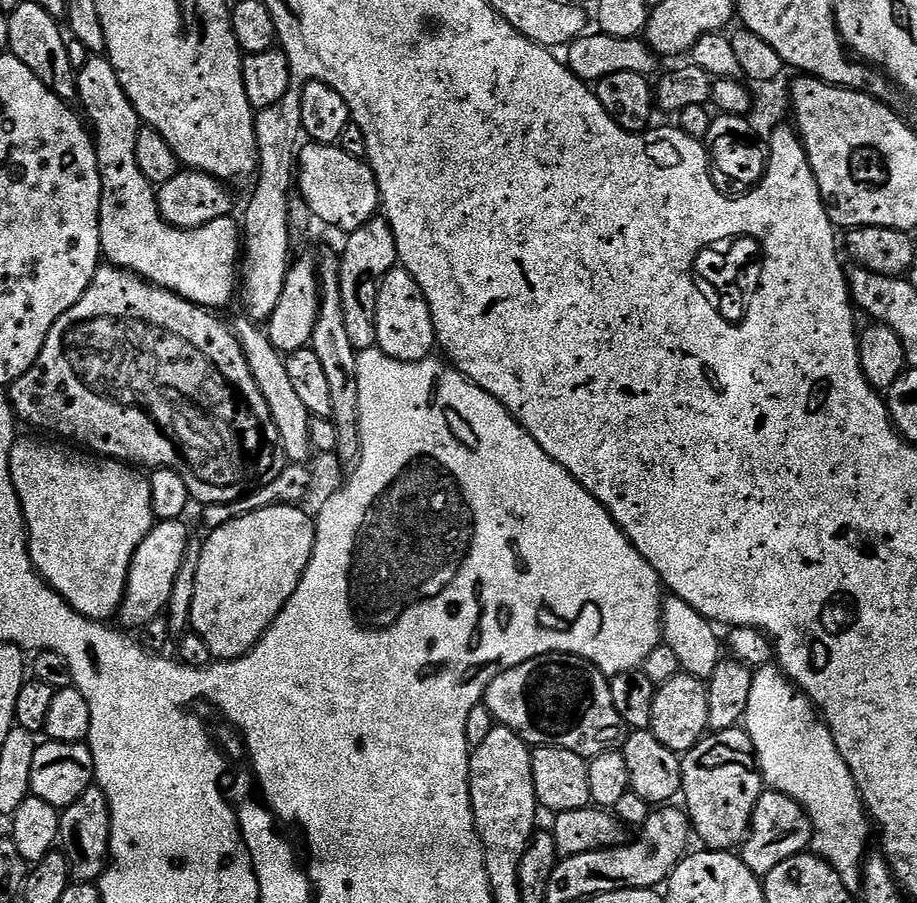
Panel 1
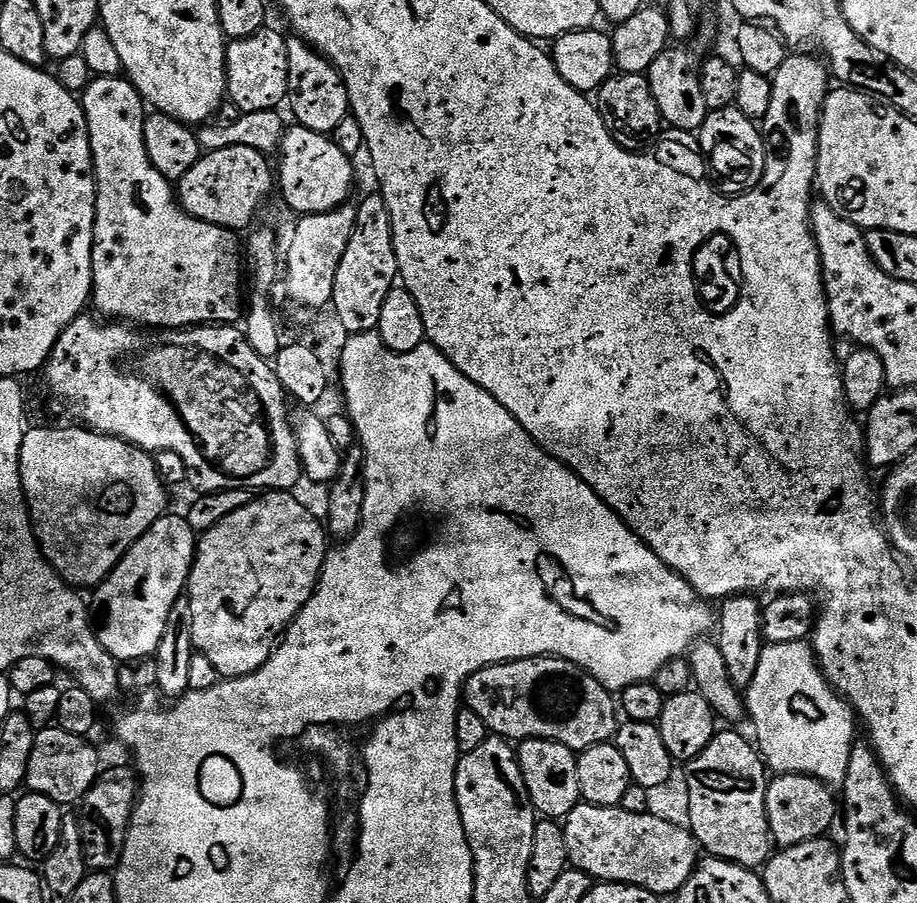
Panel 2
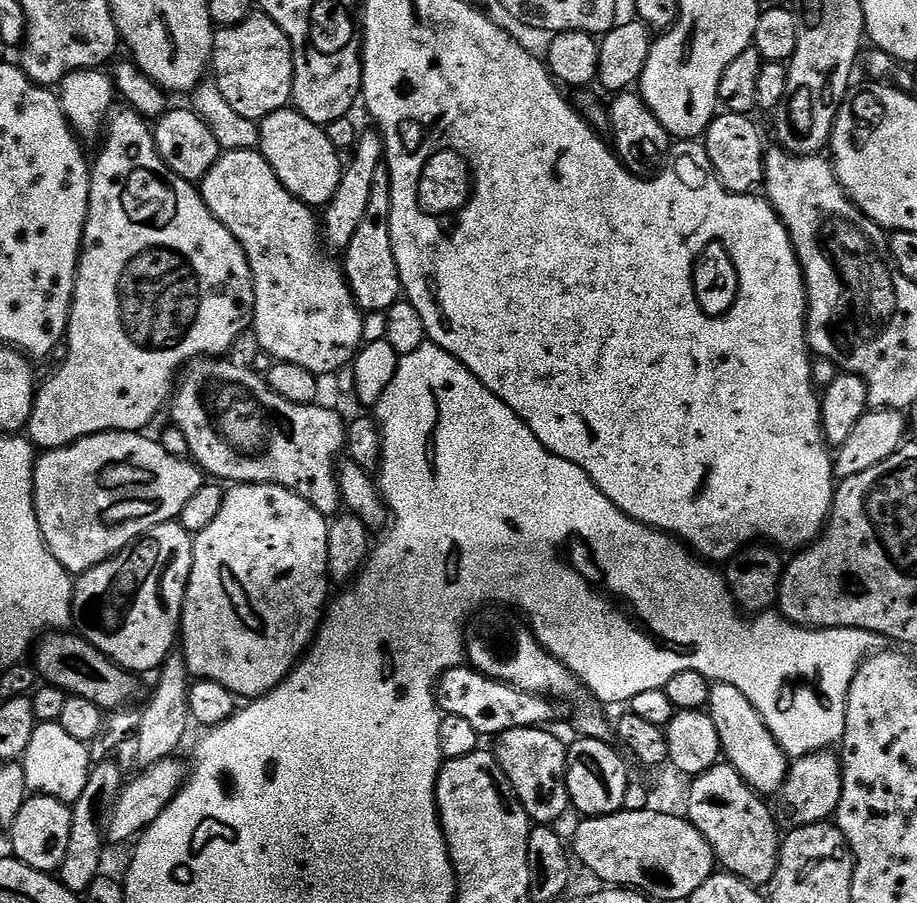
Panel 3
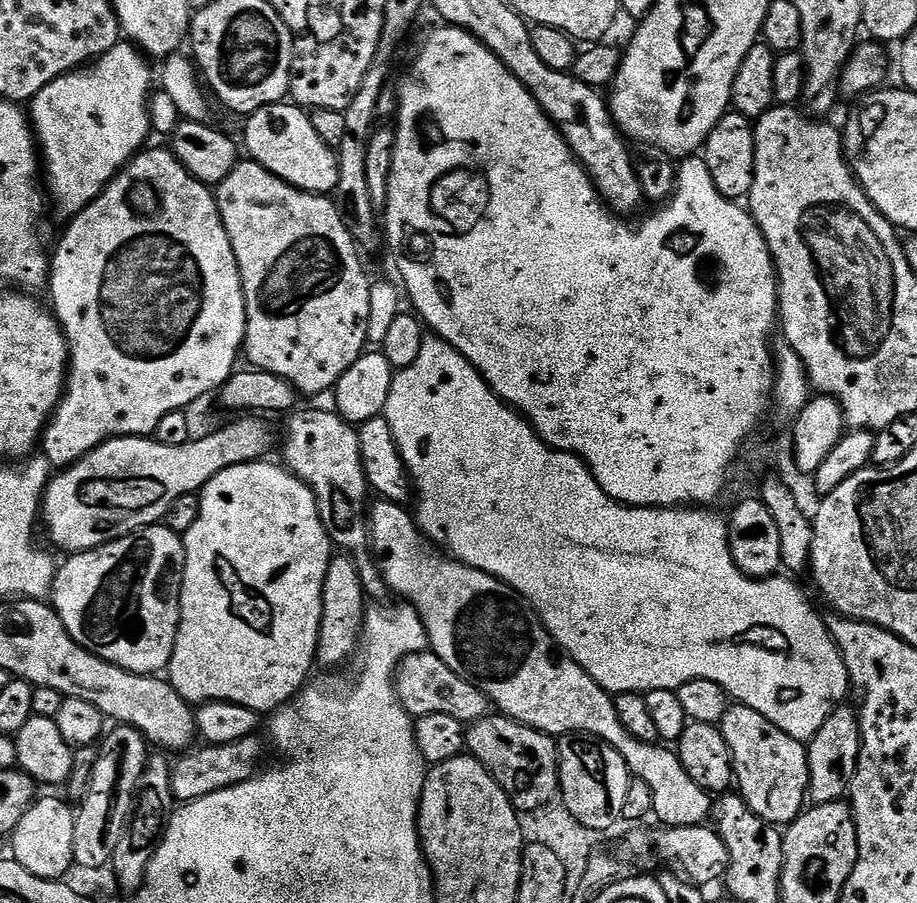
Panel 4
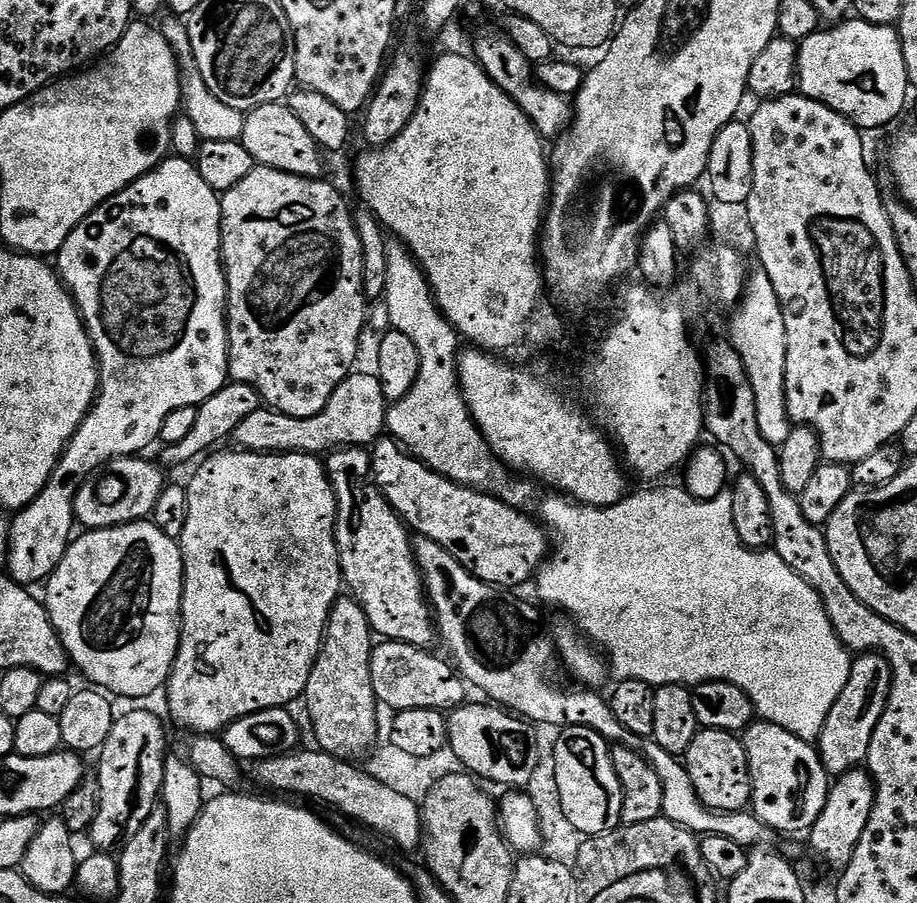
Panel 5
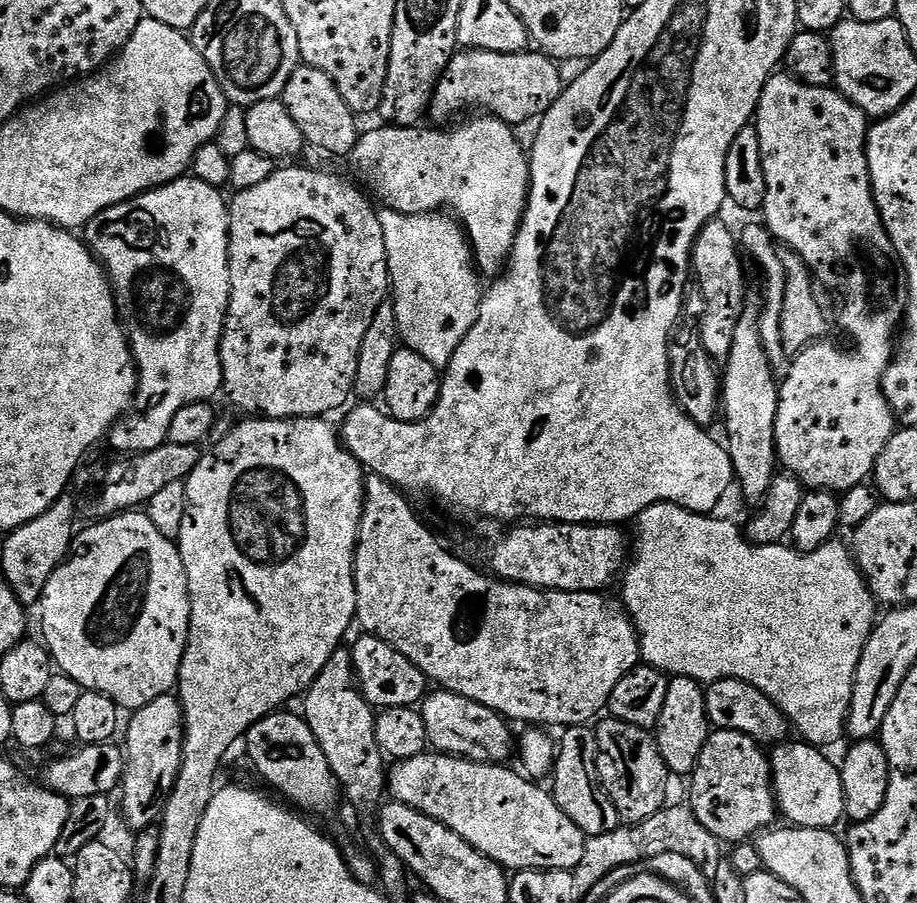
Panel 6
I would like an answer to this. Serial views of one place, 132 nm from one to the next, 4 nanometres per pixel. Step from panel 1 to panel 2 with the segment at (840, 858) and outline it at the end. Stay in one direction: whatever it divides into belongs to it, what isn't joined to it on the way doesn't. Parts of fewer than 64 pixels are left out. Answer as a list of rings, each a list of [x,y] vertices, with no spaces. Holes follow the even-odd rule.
[[[807,643],[768,644],[764,647],[758,670],[746,690],[746,708],[750,720],[752,716],[756,723],[754,740],[758,751],[773,773],[812,776],[829,786],[843,785],[850,766],[850,754],[857,739],[854,709],[824,677],[816,653]]]

